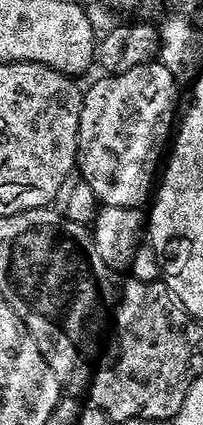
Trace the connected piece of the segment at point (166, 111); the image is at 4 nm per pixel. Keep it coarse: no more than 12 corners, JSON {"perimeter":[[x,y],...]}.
{"perimeter":[[159,60],[84,93],[78,171],[101,206],[153,192],[178,86]]}

